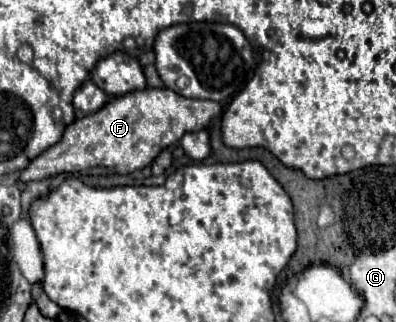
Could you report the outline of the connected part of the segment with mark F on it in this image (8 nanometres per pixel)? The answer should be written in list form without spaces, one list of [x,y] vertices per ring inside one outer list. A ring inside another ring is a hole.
[[[144,88],[144,90],[134,90],[124,96],[112,96],[108,102],[96,110],[94,114],[88,114],[80,120],[74,120],[72,124],[66,126],[64,136],[58,144],[42,152],[38,158],[30,162],[30,166],[20,174],[22,182],[28,180],[42,180],[48,176],[56,176],[62,172],[78,172],[78,168],[92,168],[92,174],[128,174],[134,170],[140,170],[170,144],[178,142],[186,132],[198,132],[206,128],[212,120],[212,116],[220,114],[222,106],[214,100],[200,100],[200,98],[186,98],[180,96],[178,92],[170,88]]]

